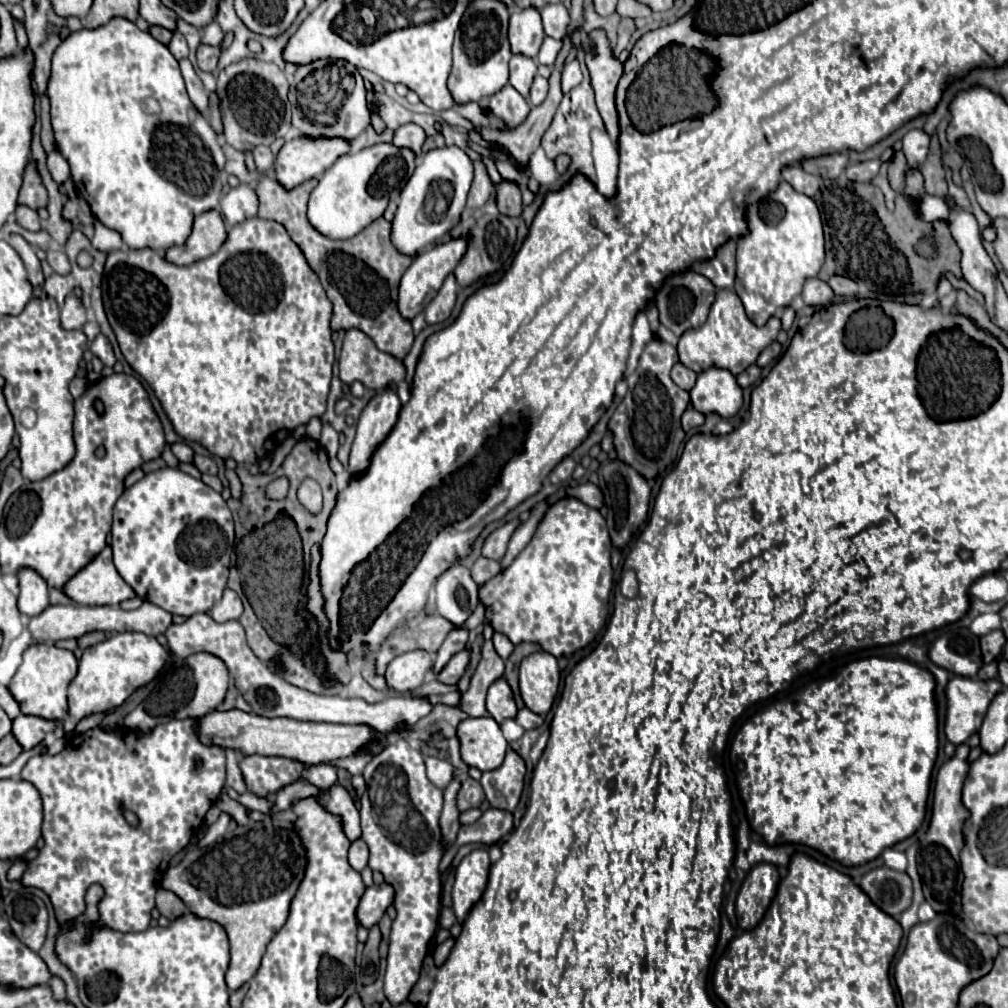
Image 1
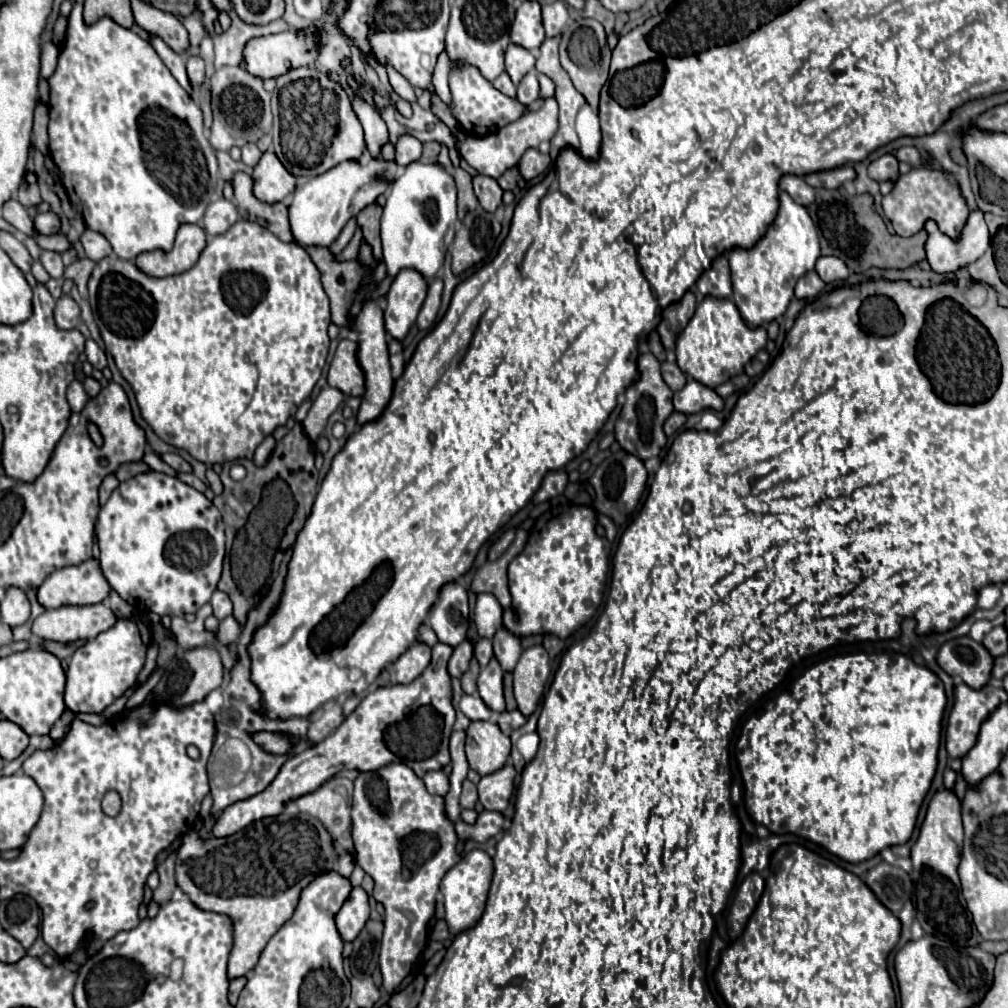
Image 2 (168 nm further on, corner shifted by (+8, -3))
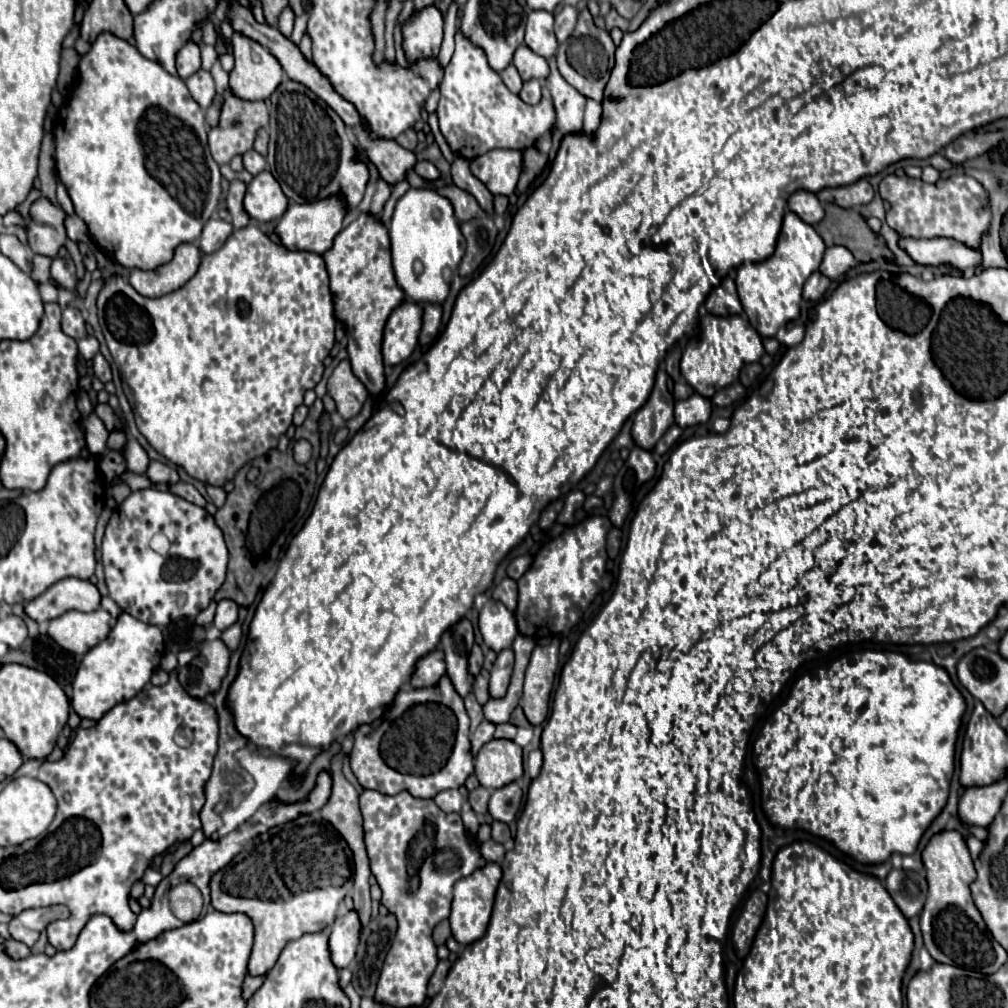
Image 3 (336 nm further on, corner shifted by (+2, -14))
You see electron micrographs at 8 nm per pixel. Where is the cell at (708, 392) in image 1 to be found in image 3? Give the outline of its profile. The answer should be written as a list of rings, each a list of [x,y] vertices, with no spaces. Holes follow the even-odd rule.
[[[691,395],[685,401],[675,403],[675,423],[679,427],[693,427],[707,423],[711,417],[711,401],[707,401],[703,395]]]

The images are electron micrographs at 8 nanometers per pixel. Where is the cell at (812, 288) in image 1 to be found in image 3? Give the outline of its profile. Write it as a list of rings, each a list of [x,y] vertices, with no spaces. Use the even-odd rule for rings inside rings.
[[[815,271],[803,286],[803,299],[813,301],[813,303],[821,301],[823,295],[825,295],[825,291],[829,289],[829,283],[831,281],[825,275],[821,275],[819,271]]]

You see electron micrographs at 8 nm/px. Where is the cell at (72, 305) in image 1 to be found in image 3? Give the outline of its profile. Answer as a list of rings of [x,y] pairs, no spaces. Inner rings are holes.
[[[67,307],[63,311],[61,329],[63,329],[65,335],[69,335],[73,339],[83,339],[87,335],[87,329],[85,329],[85,319],[83,319],[81,311],[75,309],[75,307]]]

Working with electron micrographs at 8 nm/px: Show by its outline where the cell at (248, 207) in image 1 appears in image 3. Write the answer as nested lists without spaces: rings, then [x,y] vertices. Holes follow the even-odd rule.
[[[209,219],[207,225],[203,227],[201,233],[201,251],[203,253],[213,253],[219,247],[223,247],[223,243],[227,241],[227,237],[233,233],[233,225],[223,221],[223,219]]]

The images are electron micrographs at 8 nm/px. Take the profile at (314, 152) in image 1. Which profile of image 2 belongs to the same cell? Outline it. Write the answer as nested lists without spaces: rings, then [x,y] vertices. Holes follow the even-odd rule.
[[[267,150],[253,172],[253,194],[257,200],[275,204],[283,202],[295,190],[295,176],[291,176],[277,160],[273,150]]]

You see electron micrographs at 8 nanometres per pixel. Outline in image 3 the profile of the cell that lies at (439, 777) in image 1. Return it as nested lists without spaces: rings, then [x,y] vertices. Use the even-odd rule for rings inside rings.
[[[445,789],[445,791],[441,791],[441,793],[435,795],[433,801],[435,801],[443,811],[447,811],[447,813],[459,811],[461,805],[463,805],[463,797],[461,797],[461,793],[459,793],[457,789]]]

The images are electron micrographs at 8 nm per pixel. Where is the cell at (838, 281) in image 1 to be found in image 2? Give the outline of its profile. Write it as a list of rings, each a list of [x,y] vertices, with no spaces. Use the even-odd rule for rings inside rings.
[[[821,256],[815,264],[815,270],[821,276],[821,280],[827,282],[827,284],[841,282],[849,276],[849,272],[845,268],[845,262],[837,260],[837,256]]]

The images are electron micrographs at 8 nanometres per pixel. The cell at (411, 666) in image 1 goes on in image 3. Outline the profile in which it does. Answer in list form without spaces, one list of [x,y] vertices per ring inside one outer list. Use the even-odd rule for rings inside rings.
[[[437,647],[435,651],[427,653],[425,657],[421,657],[415,665],[415,671],[409,679],[409,685],[419,689],[419,687],[433,687],[439,677],[445,673],[445,661],[443,661],[443,651],[441,647]]]

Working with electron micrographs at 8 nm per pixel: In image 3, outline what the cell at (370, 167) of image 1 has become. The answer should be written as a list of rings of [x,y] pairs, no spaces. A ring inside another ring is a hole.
[[[341,193],[329,195],[321,201],[313,203],[289,203],[285,215],[279,219],[275,229],[279,231],[281,245],[291,251],[311,251],[317,255],[325,255],[333,247],[333,239],[343,229],[343,221],[347,217],[347,203]]]

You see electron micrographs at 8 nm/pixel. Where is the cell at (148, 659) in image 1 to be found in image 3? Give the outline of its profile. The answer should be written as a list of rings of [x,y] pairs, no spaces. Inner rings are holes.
[[[123,613],[117,619],[117,625],[109,637],[85,653],[77,675],[73,679],[73,697],[71,707],[79,717],[99,721],[115,705],[133,699],[151,679],[153,671],[159,667],[163,651],[161,629],[149,623],[135,619],[129,613]]]

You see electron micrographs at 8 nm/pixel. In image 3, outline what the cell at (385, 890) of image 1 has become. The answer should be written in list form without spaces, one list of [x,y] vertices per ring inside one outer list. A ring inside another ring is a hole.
[[[349,911],[343,917],[337,917],[331,933],[329,933],[329,947],[331,947],[331,961],[337,969],[347,967],[355,959],[355,951],[359,945],[361,935],[361,919],[357,911]]]

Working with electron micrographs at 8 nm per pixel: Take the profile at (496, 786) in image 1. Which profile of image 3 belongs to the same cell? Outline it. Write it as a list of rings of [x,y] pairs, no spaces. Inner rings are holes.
[[[509,783],[505,787],[499,787],[491,793],[489,799],[489,813],[493,819],[511,823],[517,817],[517,811],[523,801],[523,791],[517,783]]]

